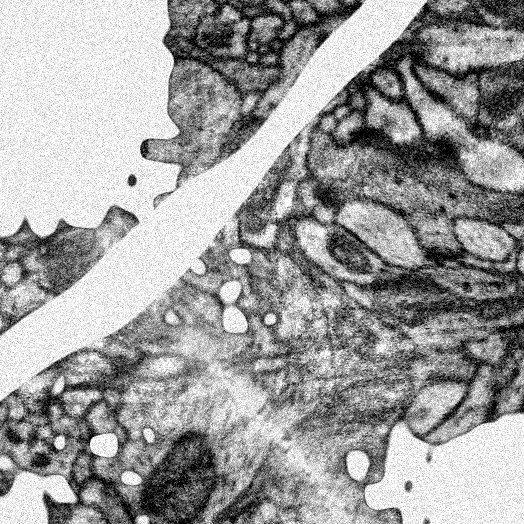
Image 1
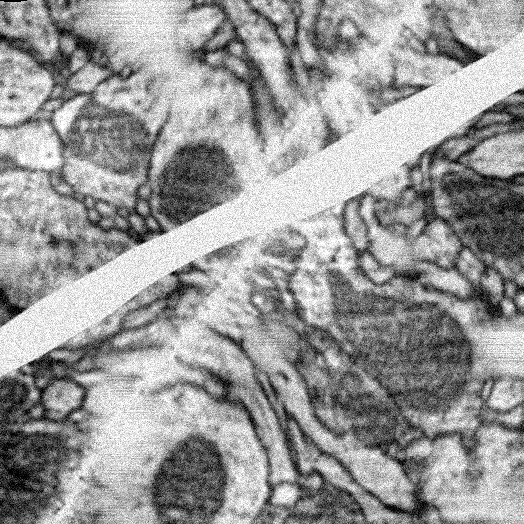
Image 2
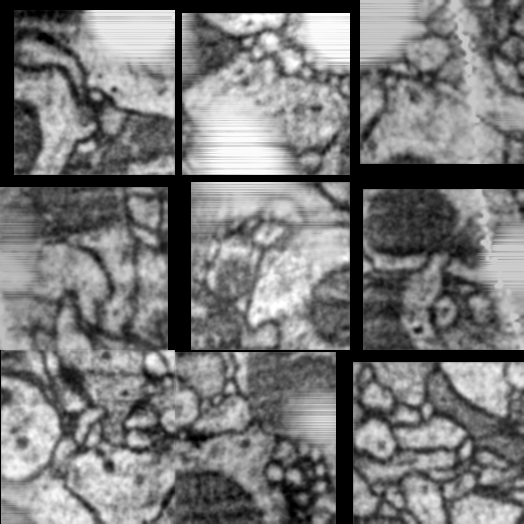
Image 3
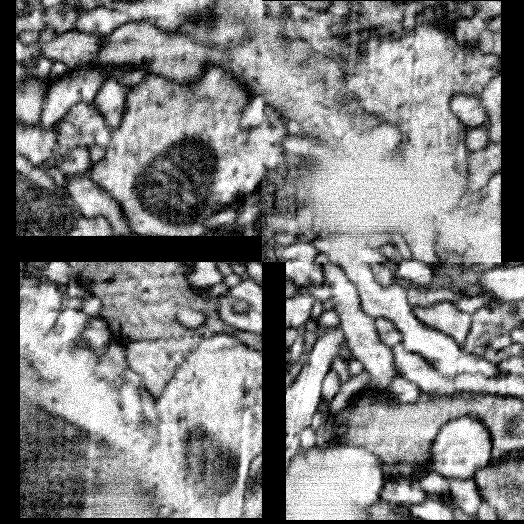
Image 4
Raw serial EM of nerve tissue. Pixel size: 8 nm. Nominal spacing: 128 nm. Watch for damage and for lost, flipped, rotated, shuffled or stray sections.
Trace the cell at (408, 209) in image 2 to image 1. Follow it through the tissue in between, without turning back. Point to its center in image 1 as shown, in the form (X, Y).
(416, 188)

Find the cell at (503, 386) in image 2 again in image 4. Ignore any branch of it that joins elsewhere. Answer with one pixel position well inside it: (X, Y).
(469, 110)

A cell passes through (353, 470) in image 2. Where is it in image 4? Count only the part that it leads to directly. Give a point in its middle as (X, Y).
(254, 55)

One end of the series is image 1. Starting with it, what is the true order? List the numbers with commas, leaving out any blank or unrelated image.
1, 4, 3, 2

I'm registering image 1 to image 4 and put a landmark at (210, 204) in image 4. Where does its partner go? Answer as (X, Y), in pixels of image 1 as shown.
(220, 516)

